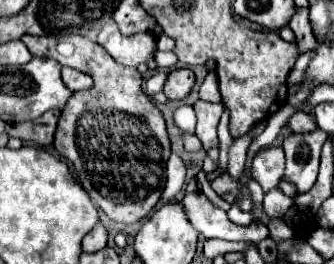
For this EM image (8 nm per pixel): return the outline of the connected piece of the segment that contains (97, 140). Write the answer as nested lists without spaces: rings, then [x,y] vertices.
[[[24,35],[22,43],[32,55],[58,59],[62,65],[94,79],[92,89],[72,93],[68,99],[58,119],[54,147],[64,159],[72,161],[80,185],[112,221],[142,221],[164,191],[170,141],[162,113],[142,91],[142,75],[138,69],[118,65],[102,45],[84,35]]]

